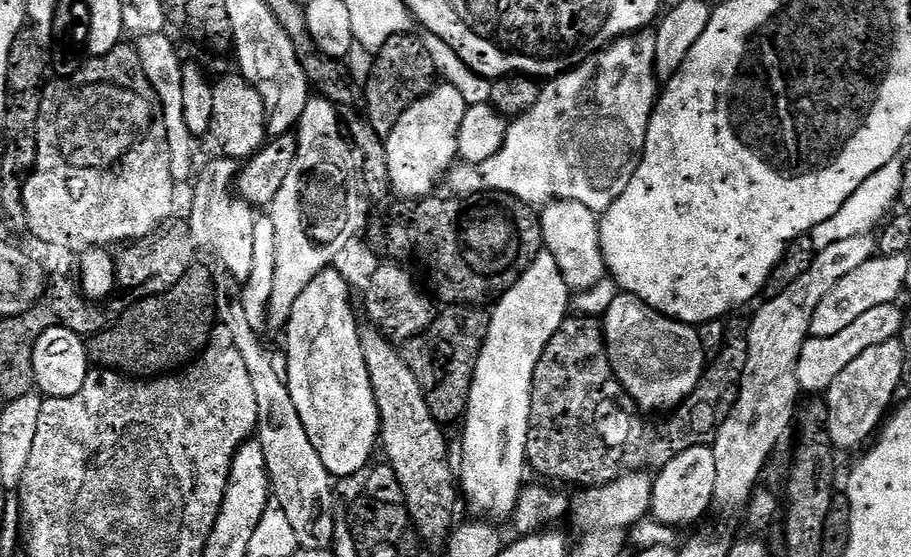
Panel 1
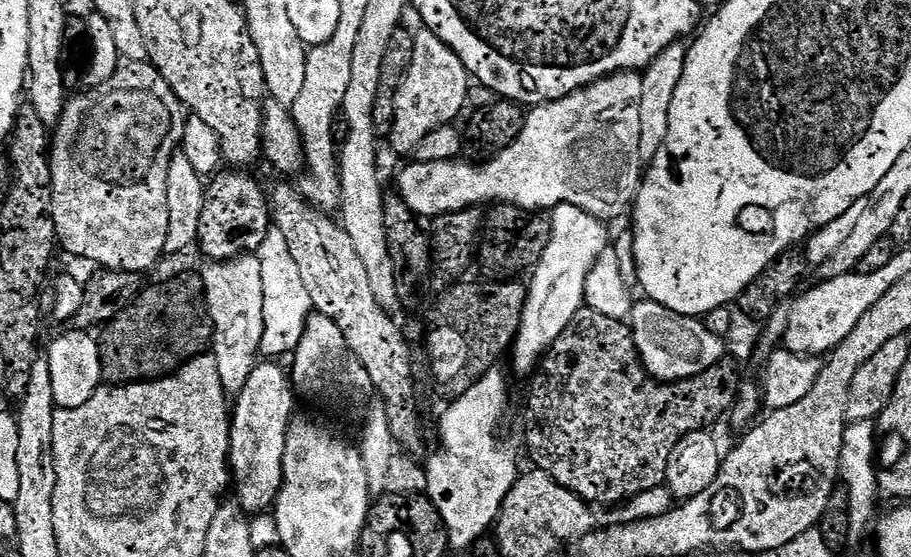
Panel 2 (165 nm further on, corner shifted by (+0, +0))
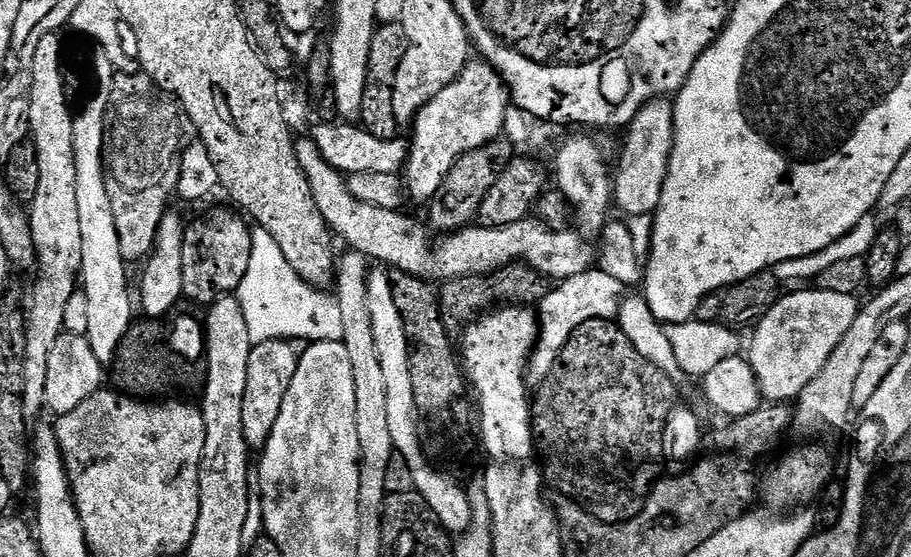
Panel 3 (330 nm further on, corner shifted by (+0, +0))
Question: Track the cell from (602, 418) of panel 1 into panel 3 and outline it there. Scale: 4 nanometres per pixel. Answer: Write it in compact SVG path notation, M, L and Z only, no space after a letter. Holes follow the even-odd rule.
M611 320L582 322L582 326L578 326L578 330L574 330L574 334L570 334L570 342L566 342L566 346L558 354L558 358L554 362L554 370L550 370L550 374L535 389L530 400L532 442L536 446L538 463L545 481L551 487L553 484L559 495L570 498L579 508L586 509L590 515L597 517L604 524L624 524L626 521L632 520L644 509L644 503L648 501L648 496L652 493L652 485L661 479L660 464L665 463L664 431L673 408L678 404L676 388L678 388L677 381L672 380L662 370L658 370L658 366L654 366L654 362L646 362L646 358L642 358L642 354L638 354L638 350L634 350L634 346L630 346L630 338L626 338L626 334L622 334L619 323Z

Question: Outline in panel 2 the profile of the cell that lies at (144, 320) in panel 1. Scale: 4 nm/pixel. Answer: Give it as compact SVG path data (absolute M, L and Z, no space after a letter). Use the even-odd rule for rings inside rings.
M184 272L161 284L145 287L120 313L103 325L98 336L100 375L108 386L160 380L195 358L205 355L212 342L212 319L204 301L204 277Z

